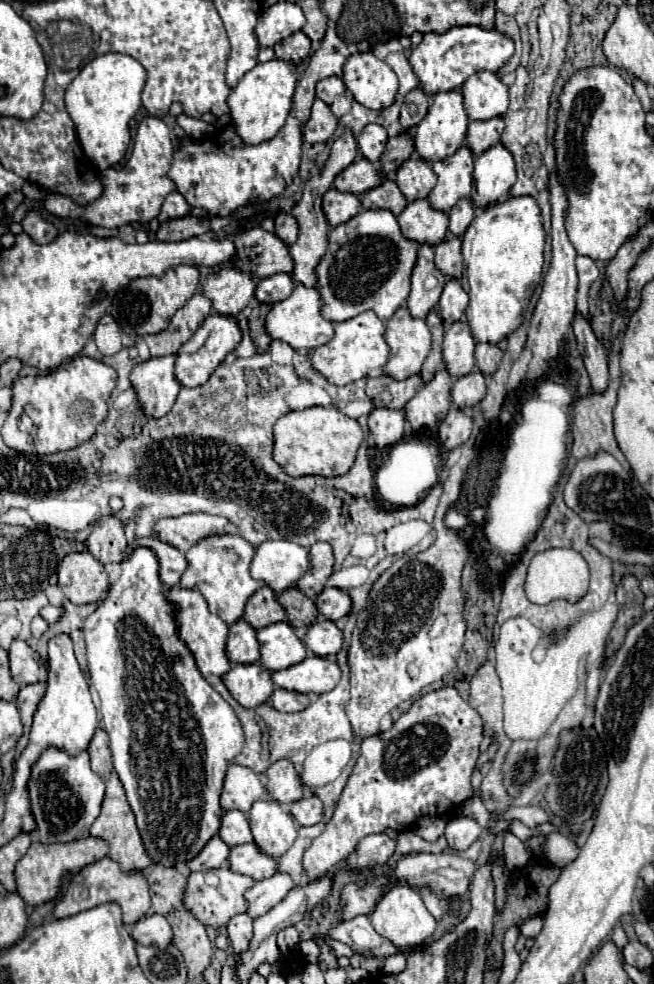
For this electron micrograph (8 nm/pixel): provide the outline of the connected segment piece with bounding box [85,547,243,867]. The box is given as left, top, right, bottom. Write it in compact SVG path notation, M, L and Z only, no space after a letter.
M135 549L123 559L121 569L119 581L113 583L99 609L85 621L91 687L99 695L115 771L127 791L145 849L155 863L173 867L179 861L193 859L217 835L221 825L219 795L229 763L243 749L243 731L231 705L201 677L191 651L175 635L173 605L165 599L153 551Z

